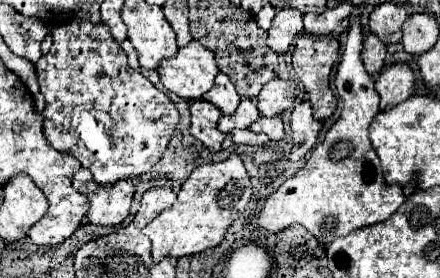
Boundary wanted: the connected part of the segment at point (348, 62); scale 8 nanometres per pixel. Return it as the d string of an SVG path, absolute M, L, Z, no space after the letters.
M355 24L349 30L347 46L335 74L337 94L343 100L341 116L329 128L325 140L311 150L305 166L265 200L259 216L261 228L281 232L291 224L301 224L323 246L329 246L335 238L345 236L361 226L387 220L405 202L403 188L385 182L379 158L371 148L369 124L379 112L379 94L375 90L373 76L369 76L363 68L361 44L363 32L361 26Z

